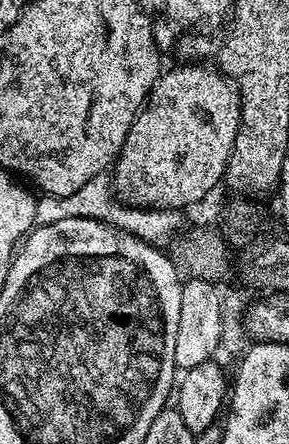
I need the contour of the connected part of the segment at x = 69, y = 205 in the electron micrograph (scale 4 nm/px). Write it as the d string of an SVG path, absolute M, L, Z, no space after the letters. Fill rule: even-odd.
M108 172L95 175L95 179L87 179L79 191L62 197L42 196L35 207L36 224L59 223L59 219L95 219L105 225L113 225L125 233L135 235L140 241L149 245L164 245L163 243L176 238L182 232L181 224L186 214L175 209L140 209L138 205L126 205L117 198L113 191L113 182Z

